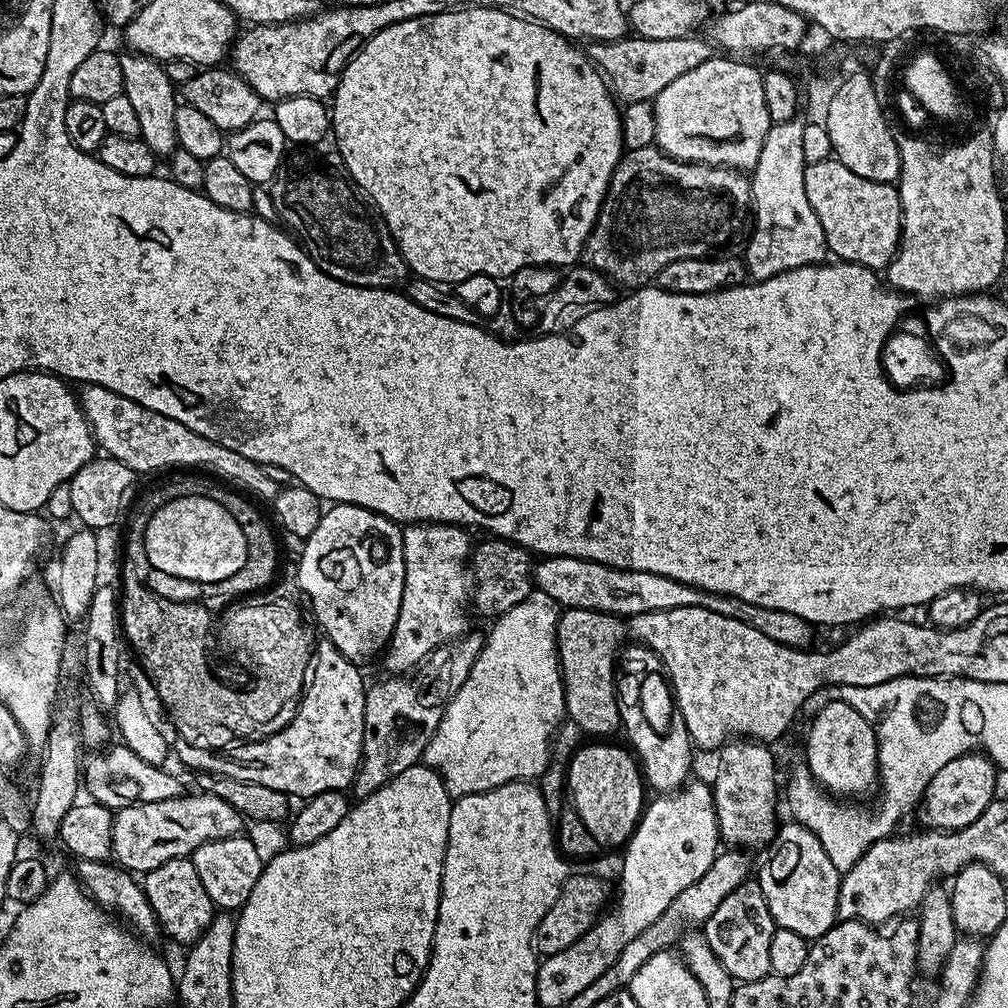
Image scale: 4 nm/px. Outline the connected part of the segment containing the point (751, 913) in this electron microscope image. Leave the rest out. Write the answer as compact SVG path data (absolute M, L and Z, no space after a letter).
M749 878L730 890L718 910L710 914L710 918L702 926L704 937L718 960L732 976L733 981L749 984L755 980L766 978L772 971L770 966L770 938L774 938L777 926L770 914L770 906L766 906L766 898L762 894L759 883Z

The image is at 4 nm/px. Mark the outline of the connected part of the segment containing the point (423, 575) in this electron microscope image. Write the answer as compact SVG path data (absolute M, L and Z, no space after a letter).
M409 524L403 529L406 578L402 586L402 606L398 610L398 622L388 640L388 647L382 653L384 668L388 671L385 673L411 673L417 666L423 665L435 648L441 648L469 631L470 557L474 540L464 532L467 531L459 524Z

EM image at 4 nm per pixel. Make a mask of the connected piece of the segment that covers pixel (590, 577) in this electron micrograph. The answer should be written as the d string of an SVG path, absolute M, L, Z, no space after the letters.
M573 556L543 557L534 568L534 584L542 594L550 594L550 598L554 598L554 602L559 604L561 609L581 608L627 618L654 610L678 610L678 606L702 606L706 610L738 618L738 622L746 622L746 626L762 630L766 638L774 638L774 642L791 648L807 649L811 645L808 643L811 642L814 632L814 626L809 620L798 618L798 614L790 614L786 610L770 610L754 606L750 602L742 602L742 598L719 596L717 592L701 592L699 588L683 584L674 578L666 578L662 574L618 570L602 566L593 560Z

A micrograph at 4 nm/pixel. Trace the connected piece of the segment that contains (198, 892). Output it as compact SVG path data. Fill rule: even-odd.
M181 858L162 862L154 870L143 873L143 899L147 907L152 907L158 923L164 927L164 932L172 940L177 940L183 946L191 946L196 943L210 926L210 922L217 919L218 909L213 904L210 894L202 887L202 878L198 878L198 870L194 870L194 862L191 858Z

